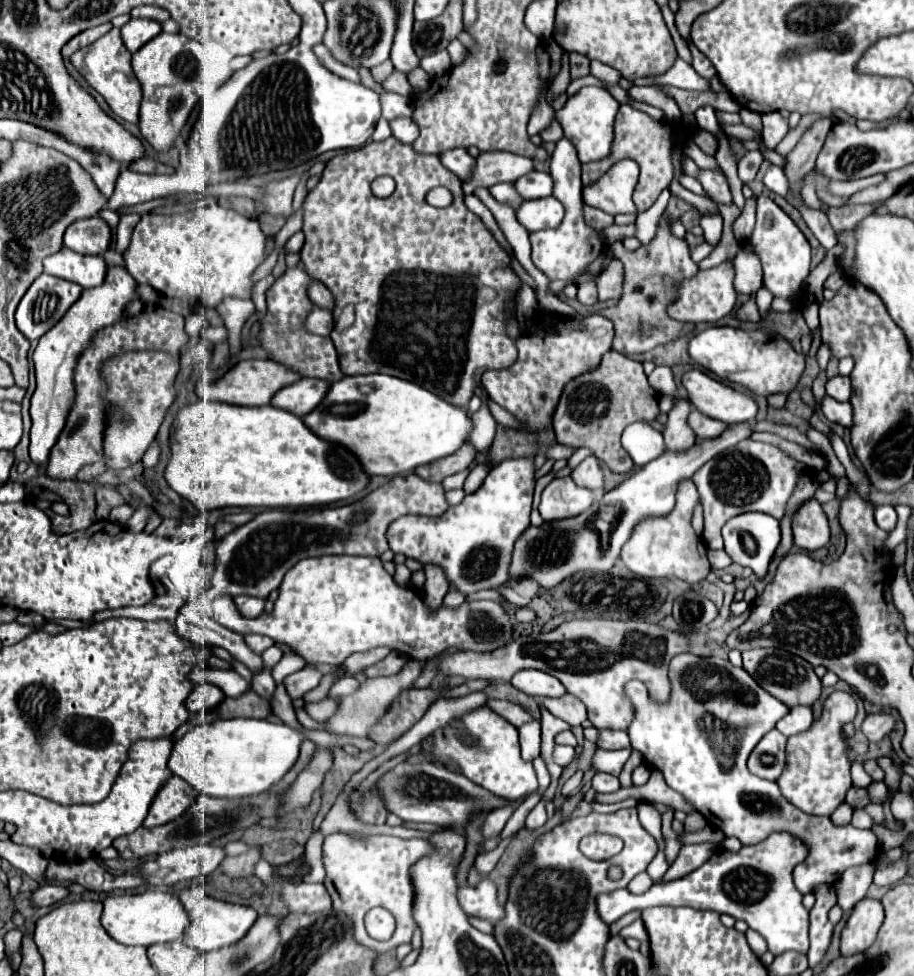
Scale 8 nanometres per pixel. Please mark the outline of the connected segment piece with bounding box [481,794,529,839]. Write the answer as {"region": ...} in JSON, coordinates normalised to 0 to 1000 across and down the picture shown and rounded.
{"region":[[[574,814],[572,818],[558,822],[555,826],[536,832],[532,836],[532,840],[526,846],[526,853],[530,860],[535,860],[547,856],[555,840],[559,837],[563,829],[577,818],[579,814]]]}

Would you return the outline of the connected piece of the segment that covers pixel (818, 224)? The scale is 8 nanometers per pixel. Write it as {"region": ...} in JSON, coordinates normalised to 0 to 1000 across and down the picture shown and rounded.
{"region":[[[876,209],[874,217],[876,217],[879,225],[883,227],[883,232],[887,234],[887,238],[892,240],[892,244],[898,248],[898,252],[903,256],[909,256],[916,250],[916,240],[911,238],[905,221],[898,215],[892,215],[892,213],[883,211],[883,209]]]}

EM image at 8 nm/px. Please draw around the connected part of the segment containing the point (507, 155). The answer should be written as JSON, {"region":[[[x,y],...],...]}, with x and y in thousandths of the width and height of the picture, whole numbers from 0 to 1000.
{"region":[[[526,156],[518,182],[507,186],[507,197],[515,199],[522,191],[539,191],[546,186],[563,186],[572,178],[585,174],[583,162],[566,160],[561,156]]]}

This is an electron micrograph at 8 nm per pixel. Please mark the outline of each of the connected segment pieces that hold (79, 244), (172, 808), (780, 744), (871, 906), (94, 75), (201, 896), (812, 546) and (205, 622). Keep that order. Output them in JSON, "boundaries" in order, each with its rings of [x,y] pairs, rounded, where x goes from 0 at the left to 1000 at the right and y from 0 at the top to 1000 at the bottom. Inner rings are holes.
{"boundaries":[[[[108,221],[89,223],[71,236],[69,250],[86,260],[113,260],[121,250],[121,234]]],[[[189,795],[187,799],[181,801],[181,805],[170,816],[156,846],[167,848],[167,846],[183,844],[183,842],[196,838],[196,834],[200,834],[200,830],[205,830],[205,826],[209,826],[213,816],[216,816],[213,809],[209,809],[209,805],[205,805],[205,801]]],[[[844,748],[822,770],[819,789],[830,797],[850,799],[859,787],[859,760],[854,750]]],[[[944,920],[935,926],[922,955],[920,955],[920,977],[938,977],[951,971],[960,959],[968,941],[966,926],[957,920]]],[[[124,29],[121,33],[117,33],[113,39],[108,39],[108,41],[102,43],[100,47],[84,51],[84,53],[78,57],[78,64],[80,64],[82,70],[95,80],[95,84],[117,102],[117,107],[121,109],[121,113],[124,113],[130,121],[150,127],[156,92],[154,92],[154,88],[152,88],[152,82],[150,82],[148,76],[146,76],[146,70],[143,70],[143,53],[137,51],[130,29]]],[[[222,908],[198,912],[196,922],[200,924],[200,928],[202,928],[202,932],[207,934],[207,941],[209,941],[209,947],[207,947],[207,951],[200,959],[200,965],[209,971],[216,971],[218,975],[231,975],[231,973],[237,973],[237,971],[255,969],[257,965],[261,965],[272,955],[272,951],[281,943],[281,934],[277,930],[240,924],[240,922],[231,920],[224,914]]],[[[892,510],[881,514],[868,529],[868,549],[870,557],[885,566],[903,561],[907,557],[909,553],[907,533]]],[[[216,613],[198,623],[196,631],[189,635],[191,643],[196,645],[194,650],[216,660],[233,660],[246,664],[257,676],[266,678],[275,689],[288,686],[288,674],[268,660],[264,650],[257,650],[255,645],[248,645],[246,641],[237,639],[229,629],[226,617],[229,615],[224,613]]]]}

